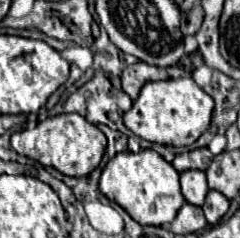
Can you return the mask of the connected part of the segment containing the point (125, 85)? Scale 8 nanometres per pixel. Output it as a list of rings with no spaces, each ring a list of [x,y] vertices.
[[[138,61],[138,63],[128,65],[128,67],[124,69],[124,73],[122,73],[122,89],[124,89],[132,99],[136,99],[144,83],[148,83],[148,81],[160,81],[160,79],[168,79],[166,69]]]

